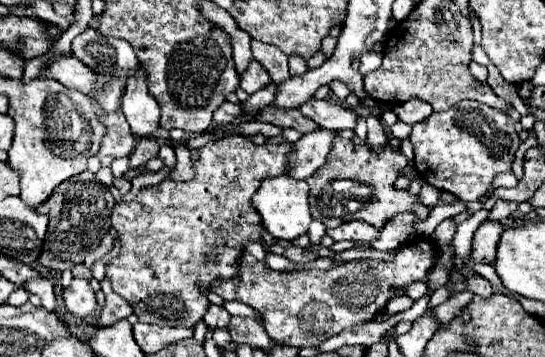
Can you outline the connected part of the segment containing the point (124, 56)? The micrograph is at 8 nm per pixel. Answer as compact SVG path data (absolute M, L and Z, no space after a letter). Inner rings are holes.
M86 29L84 33L80 33L78 37L74 37L72 41L72 51L74 51L74 57L80 59L82 63L86 63L88 67L92 67L96 73L98 73L98 93L96 93L96 103L100 103L100 107L104 107L104 115L102 115L102 121L106 121L108 125L114 125L114 123L122 123L122 111L120 111L120 97L124 93L124 87L126 87L126 81L128 81L128 71L132 69L138 69L138 59L130 47L130 43L126 43L124 39L110 39L106 35L98 35L98 31L94 29Z

